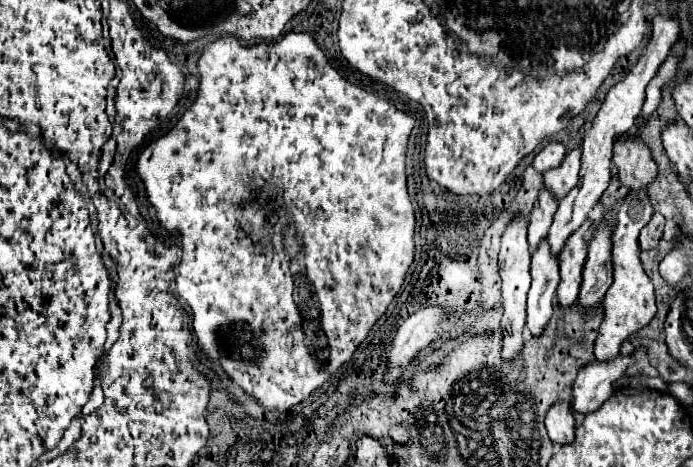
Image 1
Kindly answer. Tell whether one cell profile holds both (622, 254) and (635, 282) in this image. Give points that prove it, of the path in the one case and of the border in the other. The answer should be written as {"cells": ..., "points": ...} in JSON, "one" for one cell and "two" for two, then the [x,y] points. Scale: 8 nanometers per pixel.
{"cells":"one","points":[[636,268]]}

